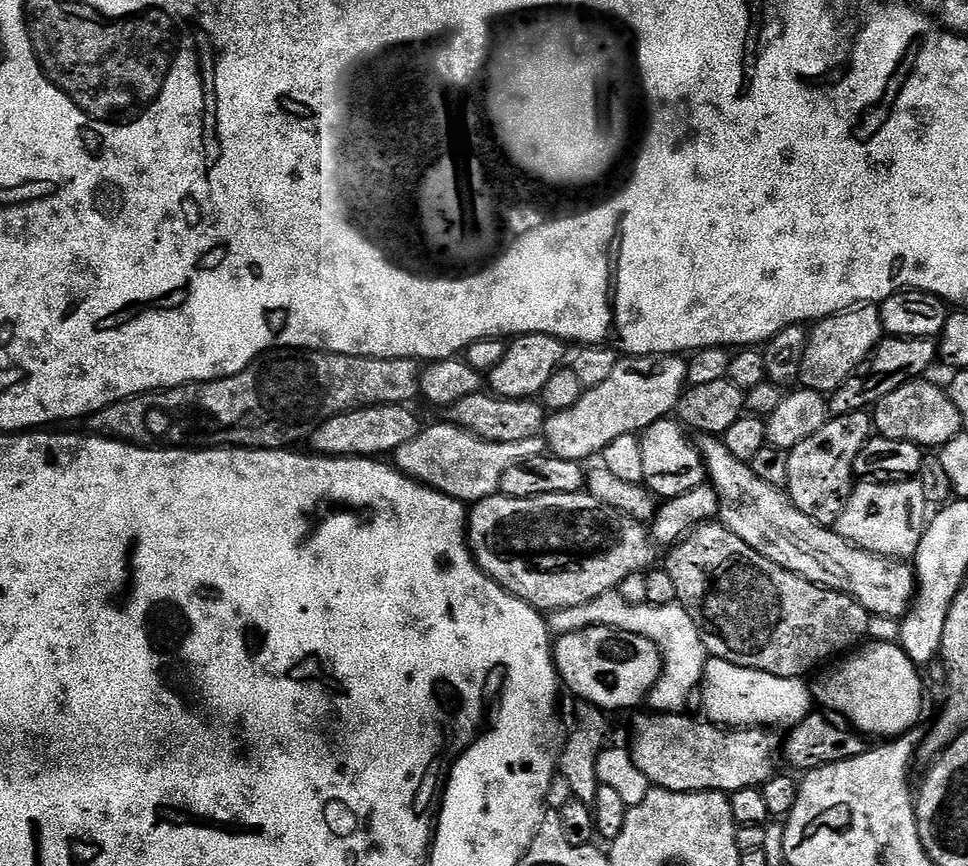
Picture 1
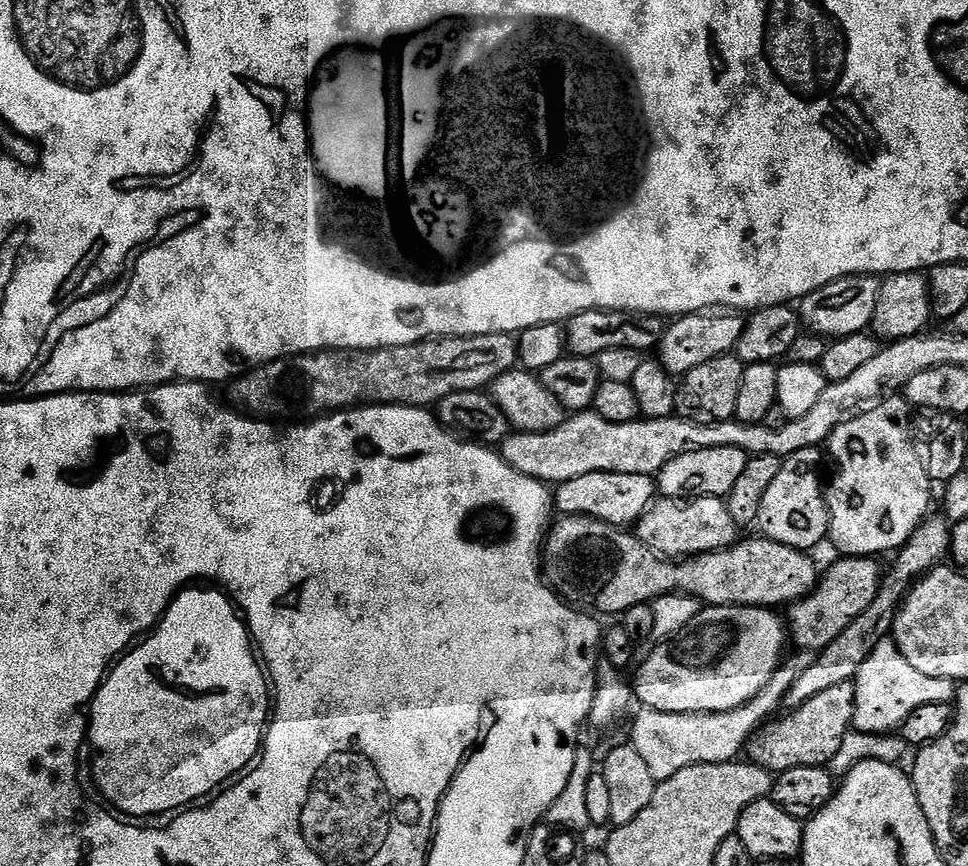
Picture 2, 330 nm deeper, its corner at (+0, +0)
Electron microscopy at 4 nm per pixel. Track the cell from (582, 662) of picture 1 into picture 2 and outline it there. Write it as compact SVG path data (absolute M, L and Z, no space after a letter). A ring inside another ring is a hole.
M714 604L701 607L700 613L684 629L676 632L668 639L659 641L655 645L657 648L641 662L640 669L636 672L636 678L634 677L635 699L637 701L641 700L641 705L645 709L652 709L655 712L673 712L680 715L685 715L687 712L728 712L742 706L744 703L750 702L770 682L771 676L781 666L782 657L785 655L784 640L786 644L786 624L781 617L780 621L776 615L777 613L770 608L751 608L750 606L742 606L741 604L731 604L730 606L718 606Z

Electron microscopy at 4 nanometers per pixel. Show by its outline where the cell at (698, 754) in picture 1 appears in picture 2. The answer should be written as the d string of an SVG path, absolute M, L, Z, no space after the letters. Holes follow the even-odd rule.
M851 680L831 690L822 690L822 694L814 694L810 702L785 711L781 720L765 723L748 741L747 759L773 774L794 770L794 766L831 765L831 760L844 748L844 739L852 728L855 705L856 685Z

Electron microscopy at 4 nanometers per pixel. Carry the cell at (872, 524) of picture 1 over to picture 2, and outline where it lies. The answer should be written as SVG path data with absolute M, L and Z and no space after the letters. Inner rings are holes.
M892 394L887 398L875 404L869 412L862 412L852 417L851 420L845 420L843 424L839 424L835 430L833 430L831 436L826 441L826 452L836 459L836 464L840 467L840 473L836 476L836 481L832 484L832 492L827 493L826 499L828 501L828 536L830 537L830 544L837 548L837 553L844 556L867 556L869 558L879 557L879 552L889 552L889 554L895 553L897 550L904 547L907 540L914 534L914 530L920 523L929 515L930 509L928 509L928 503L932 500L932 488L934 489L933 481L929 480L926 470L922 466L922 462L918 458L916 453L916 446L914 443L913 433L910 431L904 423L908 420L908 412L910 413L910 405L903 395Z

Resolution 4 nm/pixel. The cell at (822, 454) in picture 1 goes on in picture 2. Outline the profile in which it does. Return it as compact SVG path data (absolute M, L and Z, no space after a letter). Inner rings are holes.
M807 448L798 450L794 454L783 457L778 474L766 494L762 494L762 506L758 506L758 518L755 527L760 528L759 535L765 540L782 542L782 546L799 548L801 550L812 550L815 544L825 543L828 536L828 501L825 489L820 489L820 476L816 471L820 468L820 448Z

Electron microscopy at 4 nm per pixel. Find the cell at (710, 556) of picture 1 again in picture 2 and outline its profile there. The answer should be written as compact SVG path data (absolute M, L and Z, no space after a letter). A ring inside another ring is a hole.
M867 556L836 559L840 560L834 561L825 572L823 569L812 593L787 609L786 628L791 643L793 640L797 649L817 653L830 646L830 642L834 642L834 638L838 638L838 634L842 634L842 630L846 630L846 626L850 626L850 622L854 622L854 618L858 618L858 614L862 614L862 610L866 610L866 606L870 606L878 594L882 583L882 568L876 565L875 559Z

